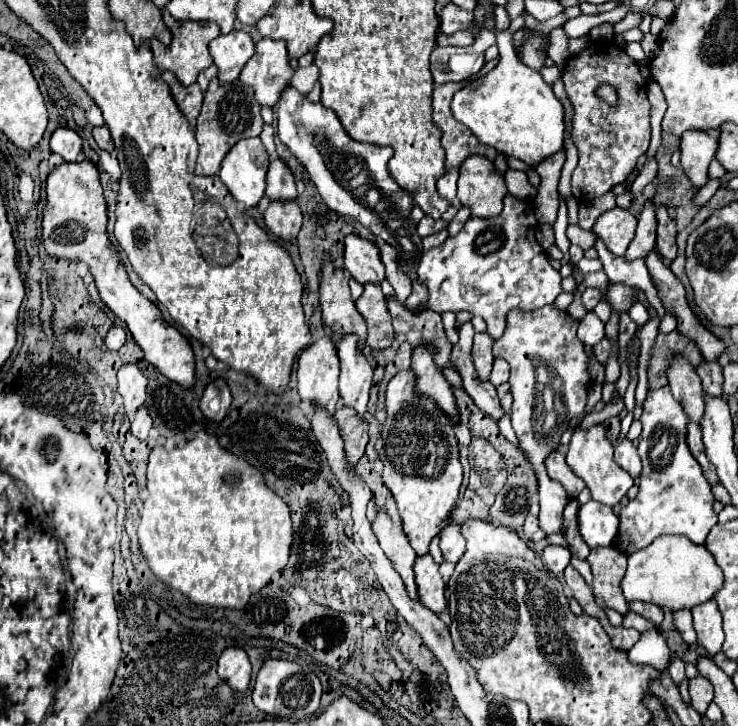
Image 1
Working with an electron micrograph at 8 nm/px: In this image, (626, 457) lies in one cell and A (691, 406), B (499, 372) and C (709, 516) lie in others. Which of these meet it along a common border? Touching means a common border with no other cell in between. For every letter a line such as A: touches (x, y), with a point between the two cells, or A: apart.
A: apart
B: apart
C: touches (640, 461)

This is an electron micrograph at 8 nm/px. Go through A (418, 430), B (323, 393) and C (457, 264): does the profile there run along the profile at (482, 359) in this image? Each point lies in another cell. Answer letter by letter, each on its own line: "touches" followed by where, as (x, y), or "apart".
A: apart
B: apart
C: touches (490, 336)

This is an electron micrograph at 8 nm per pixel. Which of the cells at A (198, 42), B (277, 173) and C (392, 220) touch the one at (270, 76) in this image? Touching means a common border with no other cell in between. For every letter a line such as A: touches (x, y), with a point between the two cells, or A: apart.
A: apart
B: apart
C: touches (278, 95)

